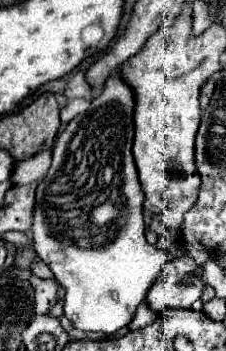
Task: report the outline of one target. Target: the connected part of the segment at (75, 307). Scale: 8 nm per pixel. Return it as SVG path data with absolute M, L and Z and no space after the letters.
M115 71L87 113L73 117L57 137L53 163L37 187L33 249L65 287L65 317L81 331L111 335L127 327L165 265L165 253L145 241L145 195L131 153L133 111L135 93Z

